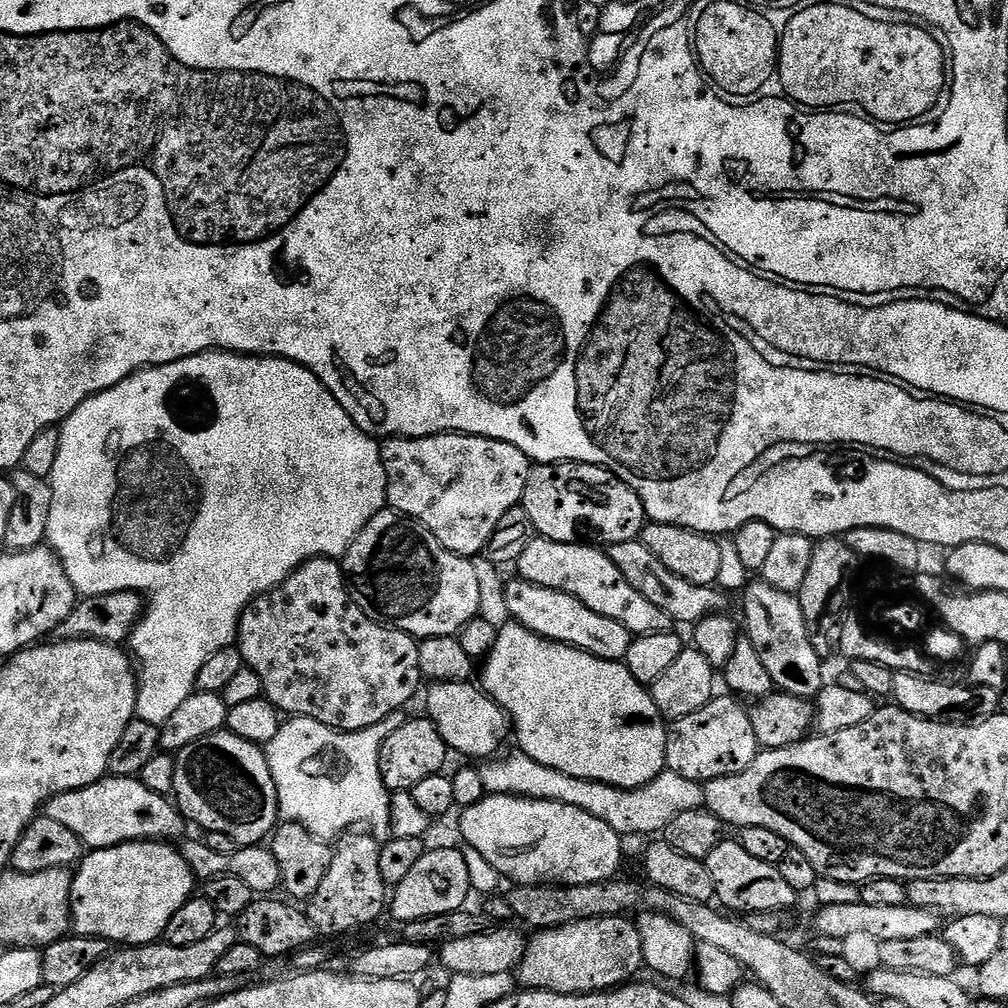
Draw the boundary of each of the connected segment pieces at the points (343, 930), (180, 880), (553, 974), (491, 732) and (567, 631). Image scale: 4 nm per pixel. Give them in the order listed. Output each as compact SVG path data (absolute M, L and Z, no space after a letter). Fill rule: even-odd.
M349 830L335 841L332 857L330 858L330 870L326 870L326 878L322 878L322 886L314 890L314 894L306 902L306 913L315 931L324 936L344 936L355 928L364 928L372 924L380 915L385 915L386 901L389 899L389 889L382 882L382 874L378 867L378 854L381 841L368 830Z
M135 840L89 851L72 878L72 927L78 936L98 936L116 946L155 944L170 918L192 899L198 881L175 843Z
M627 915L586 918L582 922L570 922L561 928L545 928L532 934L532 936L529 935L524 946L524 953L520 959L520 964L514 969L514 975L519 987L533 992L553 992L554 994L562 994L563 996L582 996L590 992L607 992L613 988L620 987L621 984L629 983L635 977L632 975L644 968L644 959L642 958L642 938L636 929L636 920L632 918L628 919Z
M439 682L433 683L428 692L427 719L442 734L453 753L473 756L476 762L484 762L495 757L501 751L504 739L510 736L510 721L503 708L498 707L488 697L488 693L475 688L475 683ZM496 752L496 753L495 753Z
M519 578L509 579L505 583L505 600L511 619L526 630L547 640L568 644L571 648L581 648L583 652L598 658L623 661L634 639L626 626L614 622L614 618L602 618L602 614L594 614L590 606L582 606L578 598L550 590L546 586L534 586Z

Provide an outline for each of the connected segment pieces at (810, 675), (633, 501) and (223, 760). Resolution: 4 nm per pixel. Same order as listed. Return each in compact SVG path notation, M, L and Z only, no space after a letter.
M756 578L743 589L744 624L746 638L754 642L762 658L762 666L770 673L773 685L779 691L811 701L826 684L824 668L820 665L820 656L812 645L812 636L808 633L810 624L803 617L802 607L791 592L774 590L763 578Z
M536 464L529 471L522 506L539 535L567 544L577 543L578 538L590 538L596 546L639 540L646 523L642 498L626 482L596 464Z
M221 730L210 734L209 736L200 736L194 742L190 742L185 748L175 753L173 762L173 788L171 795L174 797L174 803L181 816L185 821L194 823L204 832L217 832L218 834L226 834L229 838L234 838L237 846L260 846L271 837L278 821L280 820L280 807L278 806L278 790L274 786L274 774L270 774L270 766L265 749L258 744L246 742L246 738L238 738L230 731Z

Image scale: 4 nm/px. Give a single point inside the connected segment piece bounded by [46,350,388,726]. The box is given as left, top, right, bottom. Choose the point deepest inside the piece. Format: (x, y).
(204, 483)

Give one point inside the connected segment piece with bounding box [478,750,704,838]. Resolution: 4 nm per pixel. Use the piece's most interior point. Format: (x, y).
(639, 811)

